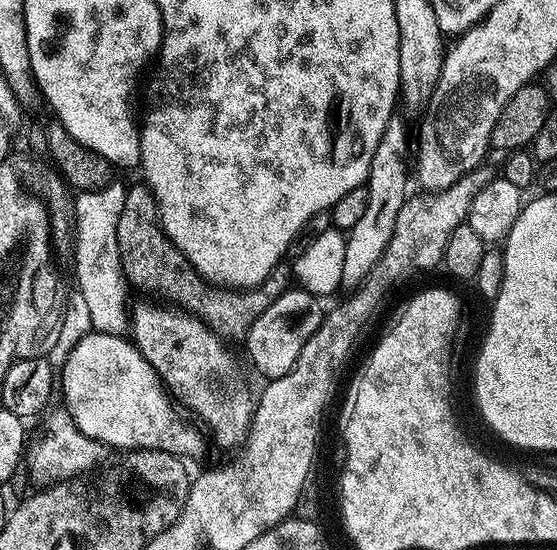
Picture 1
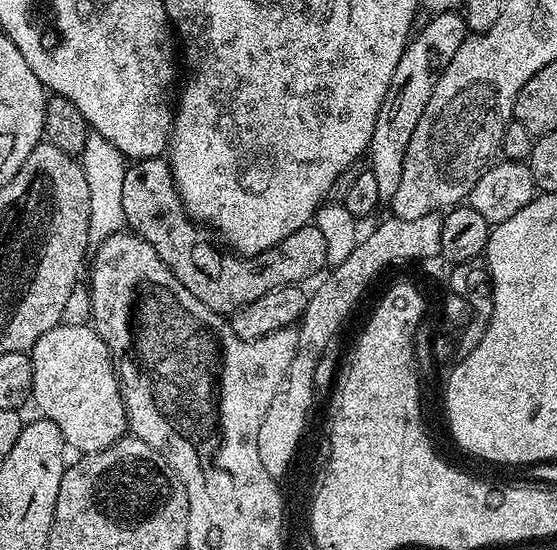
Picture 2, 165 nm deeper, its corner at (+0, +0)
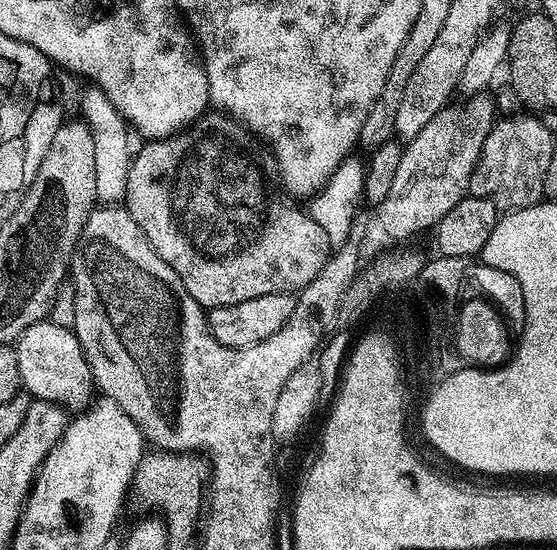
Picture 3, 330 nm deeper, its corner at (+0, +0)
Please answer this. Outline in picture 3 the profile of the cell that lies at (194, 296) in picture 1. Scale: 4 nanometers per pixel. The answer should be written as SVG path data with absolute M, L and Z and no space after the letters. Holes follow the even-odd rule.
M212 110L175 136L148 140L142 151L131 157L123 207L128 209L134 222L138 222L162 262L170 265L178 278L182 278L182 286L186 286L190 298L205 310L234 306L234 302L262 298L262 294L299 293L318 278L322 266L326 266L334 251L330 238L326 238L318 222L281 192L273 165L260 161L259 147L257 137L239 120ZM220 220L253 220L260 225L253 240L246 241L233 252L224 252L220 245Z

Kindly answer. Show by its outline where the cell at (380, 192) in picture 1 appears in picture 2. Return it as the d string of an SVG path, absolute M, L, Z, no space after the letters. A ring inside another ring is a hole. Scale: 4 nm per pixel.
M459 11L438 12L424 24L424 29L411 37L402 54L398 58L398 66L394 70L394 78L390 78L390 90L386 90L386 98L382 102L382 110L378 110L378 118L374 122L374 134L368 144L367 155L372 156L370 170L378 181L378 194L381 201L390 202L394 198L394 190L398 190L398 182L402 182L402 162L406 154L406 146L410 146L410 138L414 138L414 126L418 126L418 118L422 118L422 110L426 110L426 102L430 102L430 94L434 94L434 86L440 75L450 66L450 58L458 54L458 46L469 35L465 17Z

